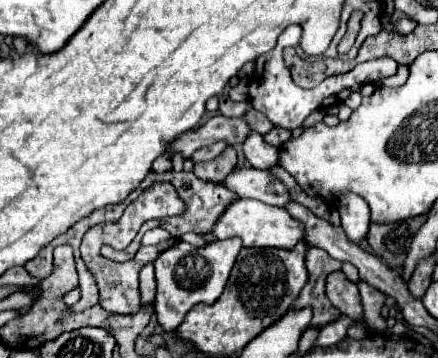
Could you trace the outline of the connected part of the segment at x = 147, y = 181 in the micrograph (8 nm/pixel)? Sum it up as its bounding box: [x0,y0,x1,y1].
[101,171,237,261]

